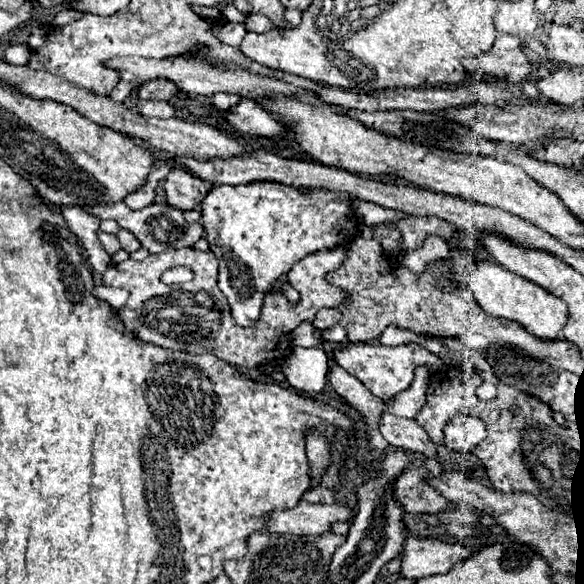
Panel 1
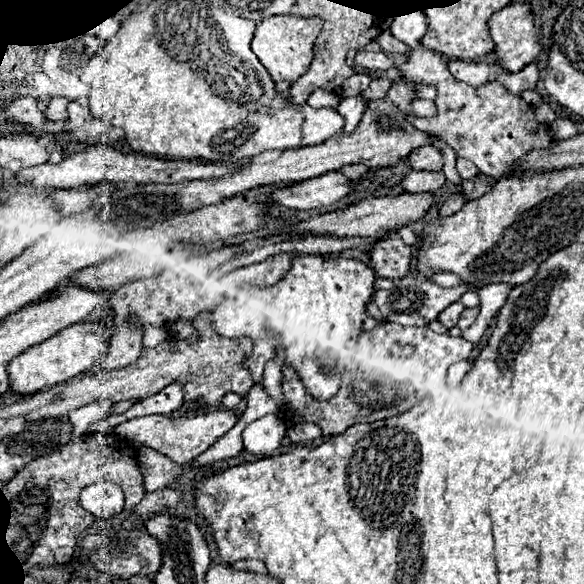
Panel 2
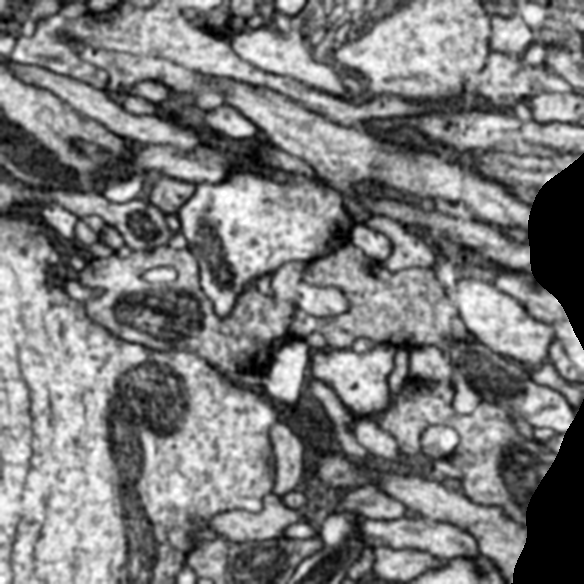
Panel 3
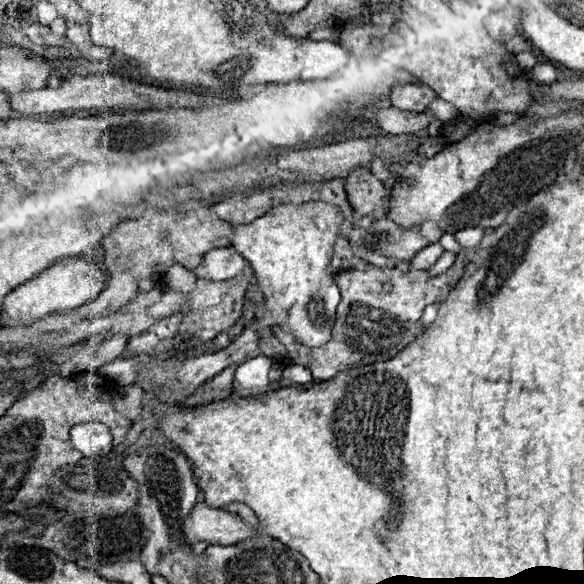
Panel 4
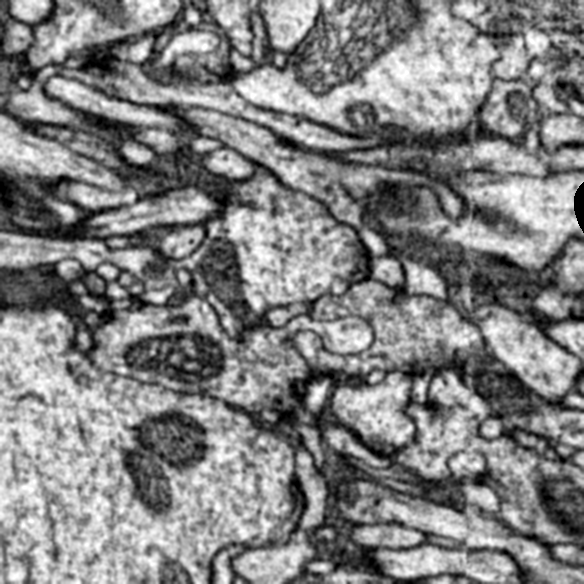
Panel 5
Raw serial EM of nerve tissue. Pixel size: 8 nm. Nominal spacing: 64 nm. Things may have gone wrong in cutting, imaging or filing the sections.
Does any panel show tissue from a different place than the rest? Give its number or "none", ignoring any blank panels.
none

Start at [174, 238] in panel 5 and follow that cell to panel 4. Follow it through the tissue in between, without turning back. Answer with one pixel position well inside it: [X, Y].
[364, 193]

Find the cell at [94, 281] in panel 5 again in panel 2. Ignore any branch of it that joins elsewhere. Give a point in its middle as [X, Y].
[468, 316]

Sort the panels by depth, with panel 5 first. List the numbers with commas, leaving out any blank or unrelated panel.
5, 3, 1, 2, 4

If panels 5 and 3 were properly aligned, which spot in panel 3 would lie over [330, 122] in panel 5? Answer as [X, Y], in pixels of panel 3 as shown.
[326, 89]

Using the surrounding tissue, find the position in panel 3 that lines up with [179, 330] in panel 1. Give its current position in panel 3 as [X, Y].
[159, 328]

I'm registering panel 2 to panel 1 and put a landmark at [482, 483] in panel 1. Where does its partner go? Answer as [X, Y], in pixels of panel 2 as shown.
[85, 550]

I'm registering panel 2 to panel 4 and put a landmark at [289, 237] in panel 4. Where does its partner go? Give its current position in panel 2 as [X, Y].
[310, 300]

